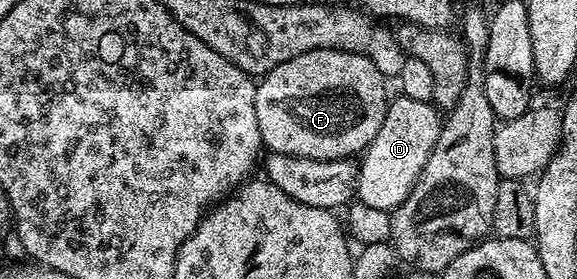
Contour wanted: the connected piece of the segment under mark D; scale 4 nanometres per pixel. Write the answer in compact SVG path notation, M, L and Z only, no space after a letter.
M402 94L396 97L396 100L394 97L387 105L385 122L381 122L377 138L373 138L358 161L358 203L388 213L401 206L413 190L415 181L438 140L441 127L441 116L438 116L440 113L434 103L413 102L413 98Z

